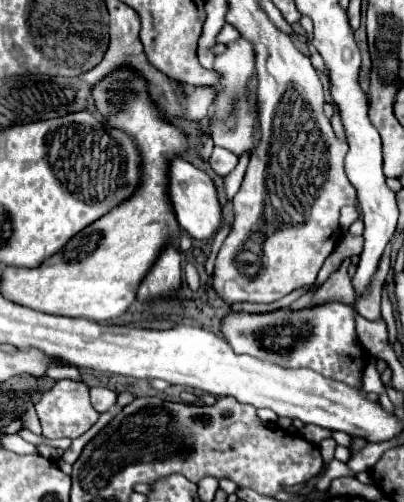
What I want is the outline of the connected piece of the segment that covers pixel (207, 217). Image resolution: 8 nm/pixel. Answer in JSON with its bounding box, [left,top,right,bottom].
[169,159,225,239]

